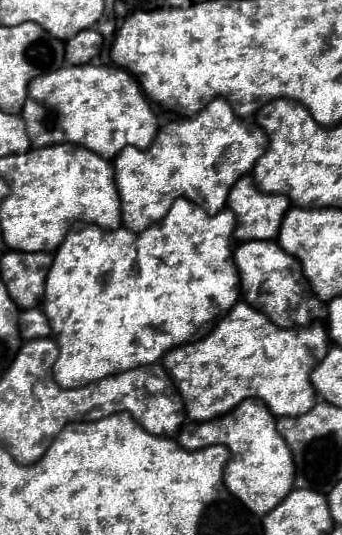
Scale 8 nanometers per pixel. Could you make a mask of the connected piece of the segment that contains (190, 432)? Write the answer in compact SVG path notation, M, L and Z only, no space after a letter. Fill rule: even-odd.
M244 399L234 411L230 411L228 415L216 417L212 421L206 423L186 423L178 435L178 443L186 449L186 451L196 451L208 445L226 445L230 449L230 461L226 465L224 471L224 483L228 487L228 491L232 495L236 495L252 513L256 515L266 515L268 511L272 511L294 487L294 459L292 459L292 451L286 445L286 441L280 437L278 429L276 429L276 417L268 411L266 403L262 399Z

